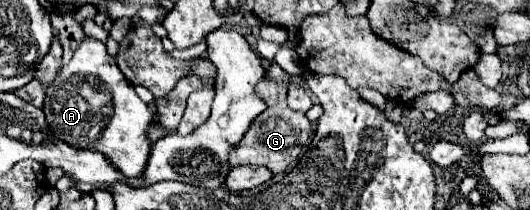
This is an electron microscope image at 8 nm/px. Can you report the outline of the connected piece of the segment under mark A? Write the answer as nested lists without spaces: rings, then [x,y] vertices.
[[[85,38],[81,42],[73,60],[61,66],[57,78],[47,86],[43,112],[51,132],[63,138],[63,142],[77,150],[99,150],[125,178],[143,176],[147,154],[151,154],[147,132],[157,122],[157,112],[135,94],[133,84],[127,82],[115,60],[107,54],[103,42],[95,38]]]

